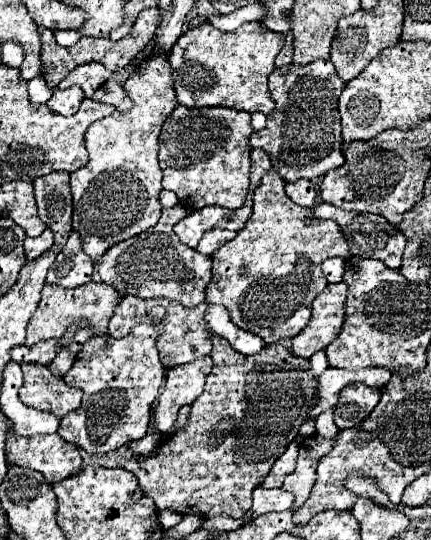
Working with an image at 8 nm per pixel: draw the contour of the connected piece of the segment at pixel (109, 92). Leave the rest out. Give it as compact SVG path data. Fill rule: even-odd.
M108 79L104 85L100 85L96 89L96 93L92 95L92 99L98 101L98 103L114 105L118 113L124 113L124 111L132 109L132 101L130 101L126 89L118 81L114 81L114 79Z

